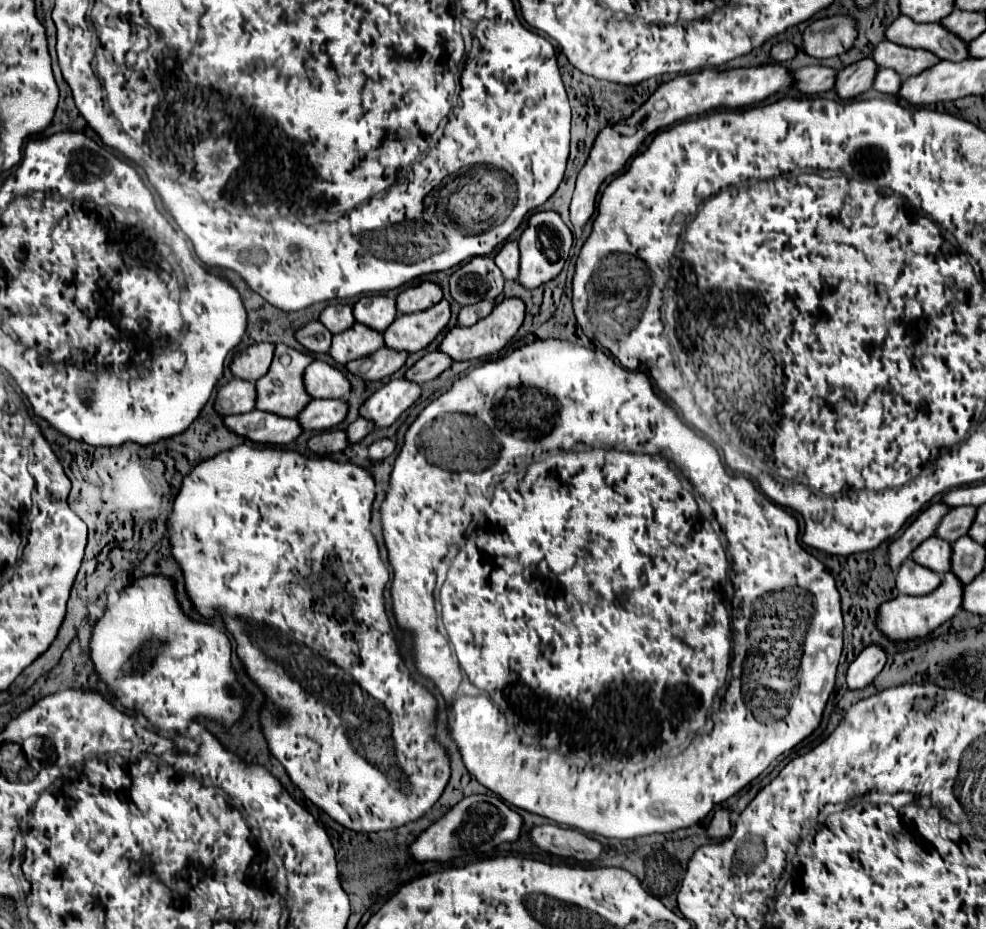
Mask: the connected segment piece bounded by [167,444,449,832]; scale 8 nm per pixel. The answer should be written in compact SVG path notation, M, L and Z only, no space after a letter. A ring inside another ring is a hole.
M241 444L233 450L221 452L215 458L209 458L195 466L191 474L183 480L181 490L175 498L173 512L169 516L169 538L173 546L173 556L181 564L181 570L185 574L187 594L193 600L195 608L207 616L213 618L215 614L223 616L227 630L237 640L237 654L241 662L247 668L247 674L259 684L259 688L267 694L267 710L261 714L261 726L263 734L267 738L269 750L273 756L285 766L289 778L293 784L321 810L325 810L333 820L343 824L349 830L355 832L379 832L379 830L391 830L399 828L407 822L419 820L425 816L431 806L439 800L439 796L445 790L445 784L449 780L449 760L445 750L431 738L433 730L433 714L435 714L435 698L429 690L415 684L405 668L403 658L399 658L399 648L395 644L395 630L391 626L383 599L383 592L390 582L389 570L379 558L377 544L369 532L369 520L371 520L371 504L375 500L375 484L367 470L355 466L355 464L337 464L327 458L309 458L293 450L275 450L275 448L253 448L249 444ZM342 612L345 619L335 620L335 614ZM273 710L285 710L287 716L279 718ZM325 710L331 714L327 722L331 722L331 730L343 730L343 732L325 732ZM363 722L391 722L391 734L371 734L361 732Z

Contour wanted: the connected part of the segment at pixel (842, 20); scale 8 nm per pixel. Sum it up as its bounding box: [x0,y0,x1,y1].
[803,16,857,60]

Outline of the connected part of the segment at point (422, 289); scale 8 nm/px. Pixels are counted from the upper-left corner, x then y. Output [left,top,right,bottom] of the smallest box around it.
[395,282,443,314]

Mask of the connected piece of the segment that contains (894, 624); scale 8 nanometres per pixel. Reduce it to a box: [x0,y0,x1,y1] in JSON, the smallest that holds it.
[875,572,963,642]

